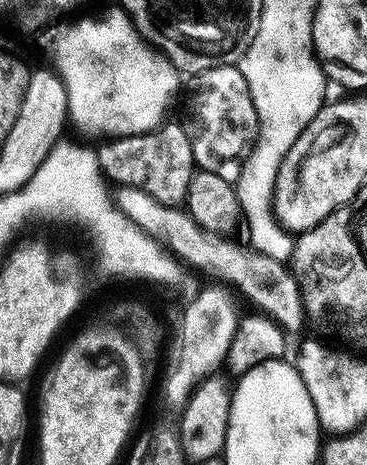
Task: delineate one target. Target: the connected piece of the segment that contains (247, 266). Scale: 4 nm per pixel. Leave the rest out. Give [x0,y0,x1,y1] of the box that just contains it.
[113,187,305,333]

